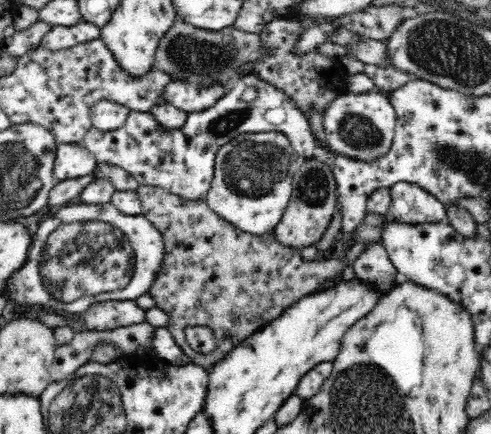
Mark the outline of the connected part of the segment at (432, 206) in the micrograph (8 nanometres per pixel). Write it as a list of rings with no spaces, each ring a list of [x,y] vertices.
[[[396,182],[389,191],[388,215],[396,221],[413,225],[448,221],[446,206],[416,183]]]

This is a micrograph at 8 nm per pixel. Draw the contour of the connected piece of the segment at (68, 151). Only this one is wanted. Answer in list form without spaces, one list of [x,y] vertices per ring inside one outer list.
[[[57,143],[53,168],[56,182],[93,174],[96,164],[96,157],[81,143]]]

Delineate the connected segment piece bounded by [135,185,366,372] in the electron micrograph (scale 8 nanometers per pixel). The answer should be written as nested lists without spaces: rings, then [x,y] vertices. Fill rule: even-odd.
[[[139,185],[135,192],[140,197],[141,215],[156,227],[164,243],[161,270],[154,276],[154,282],[150,284],[146,294],[154,299],[154,307],[168,315],[165,327],[174,337],[176,345],[182,349],[184,356],[188,357],[188,362],[204,367],[206,372],[251,334],[284,314],[294,302],[318,291],[318,284],[343,272],[347,264],[353,265],[354,258],[366,248],[364,243],[353,243],[345,249],[342,257],[321,261],[304,260],[301,249],[278,242],[273,230],[260,235],[244,232],[216,214],[205,200],[181,199],[157,186]],[[188,326],[207,326],[213,330],[217,345],[209,355],[200,355],[186,344],[184,329]]]

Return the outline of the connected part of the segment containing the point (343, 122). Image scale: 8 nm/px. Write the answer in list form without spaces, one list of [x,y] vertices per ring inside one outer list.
[[[379,89],[362,94],[340,94],[324,108],[322,118],[329,148],[350,158],[361,158],[366,162],[378,158],[390,150],[394,140],[397,114],[388,93]]]

